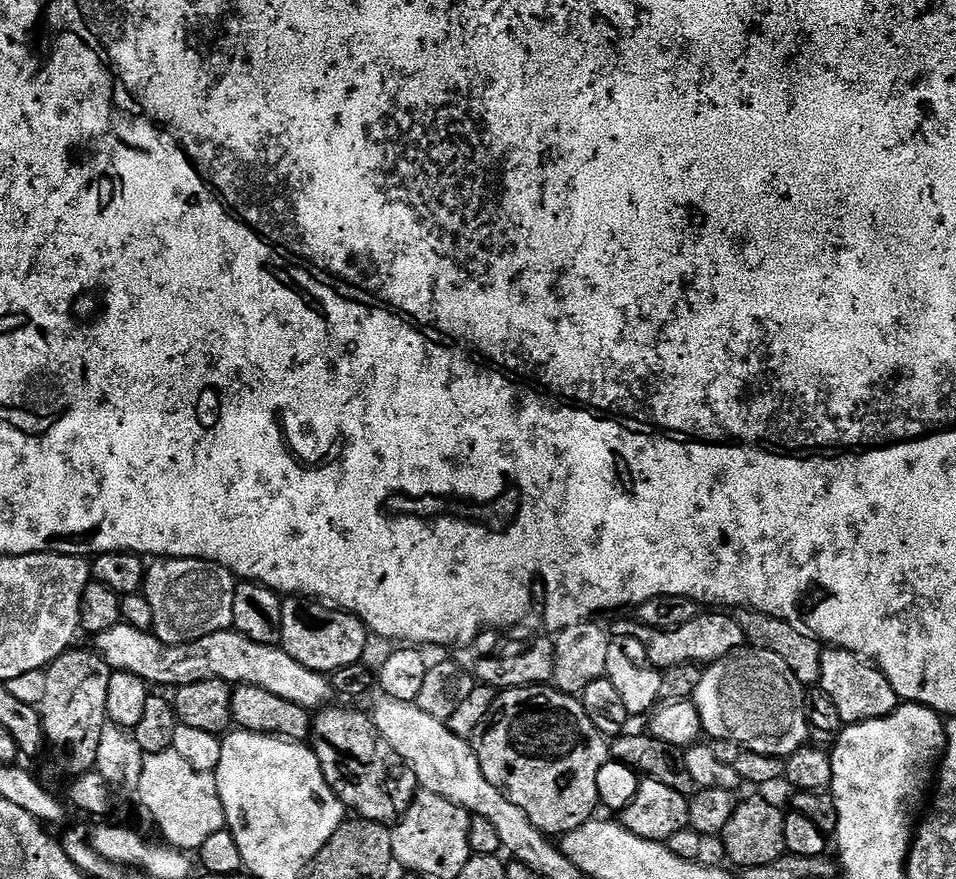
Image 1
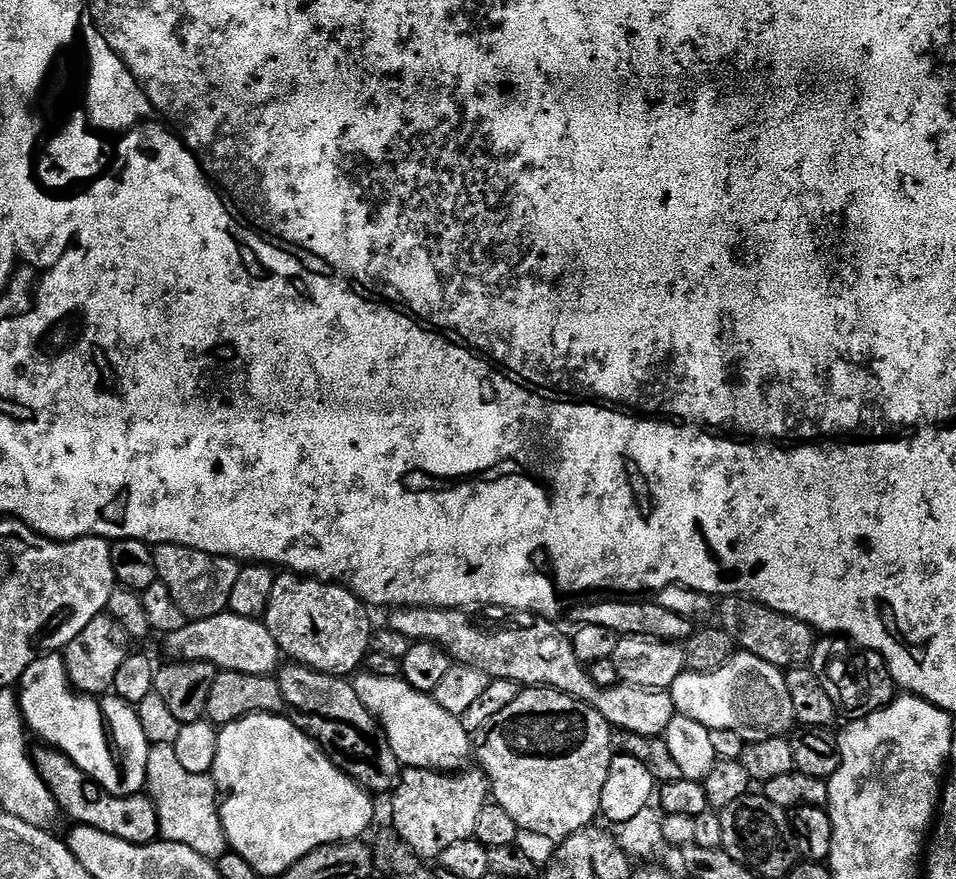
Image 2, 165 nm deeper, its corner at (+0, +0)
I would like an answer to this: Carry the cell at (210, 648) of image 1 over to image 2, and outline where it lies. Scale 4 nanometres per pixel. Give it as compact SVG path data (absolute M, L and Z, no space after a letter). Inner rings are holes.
M227 610L210 618L185 622L182 630L167 633L166 640L172 660L206 662L222 672L270 676L282 664L282 653L274 642L274 634L270 634L264 623L259 619L242 618Z

